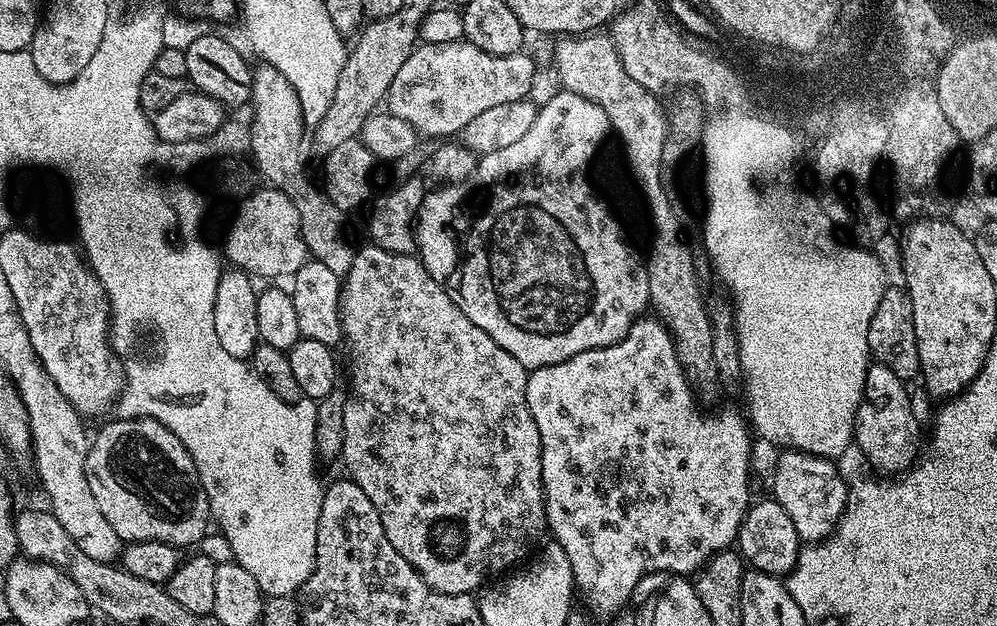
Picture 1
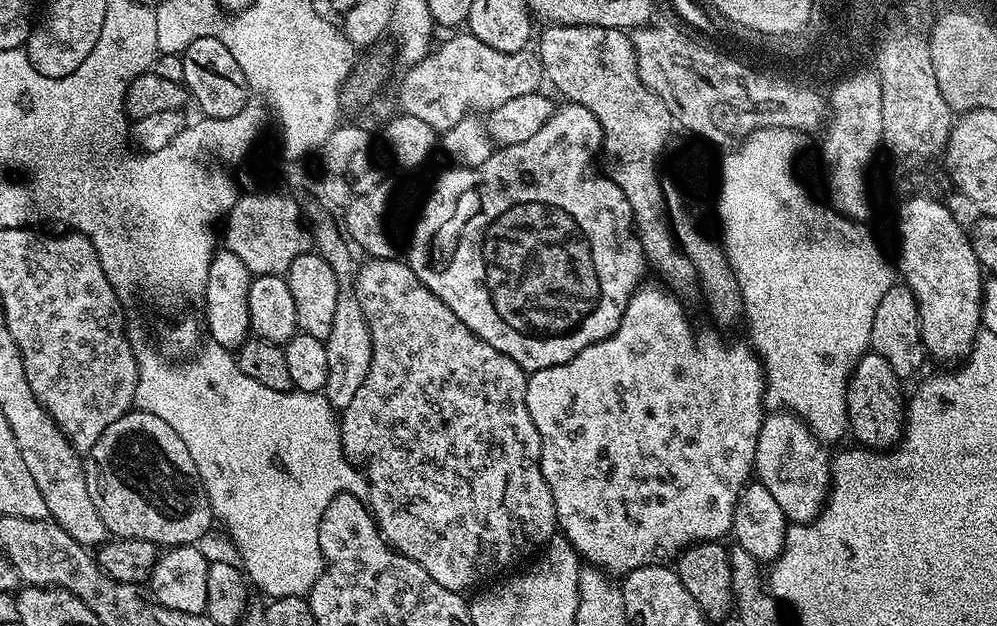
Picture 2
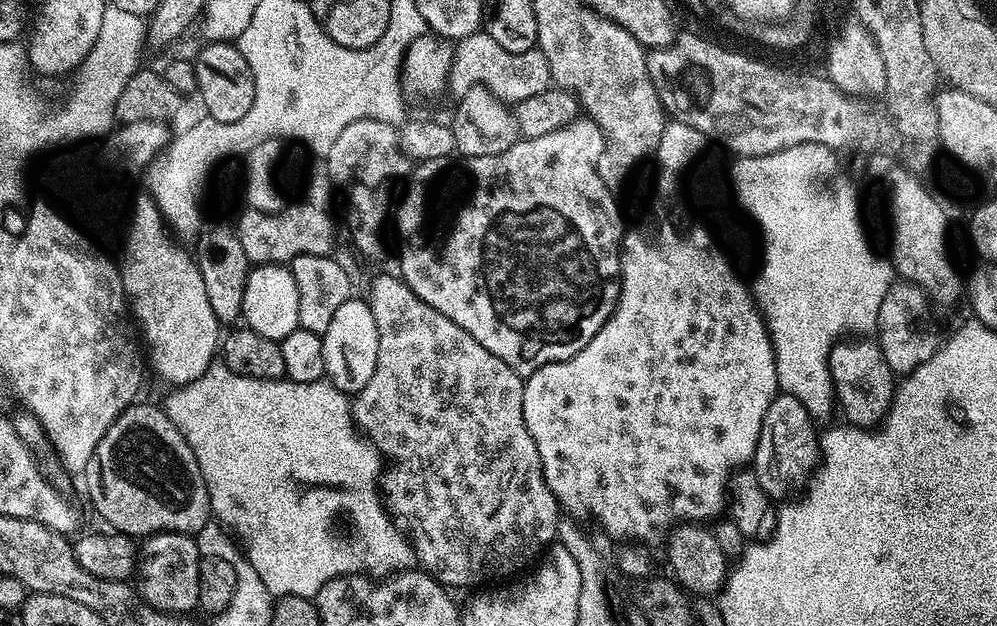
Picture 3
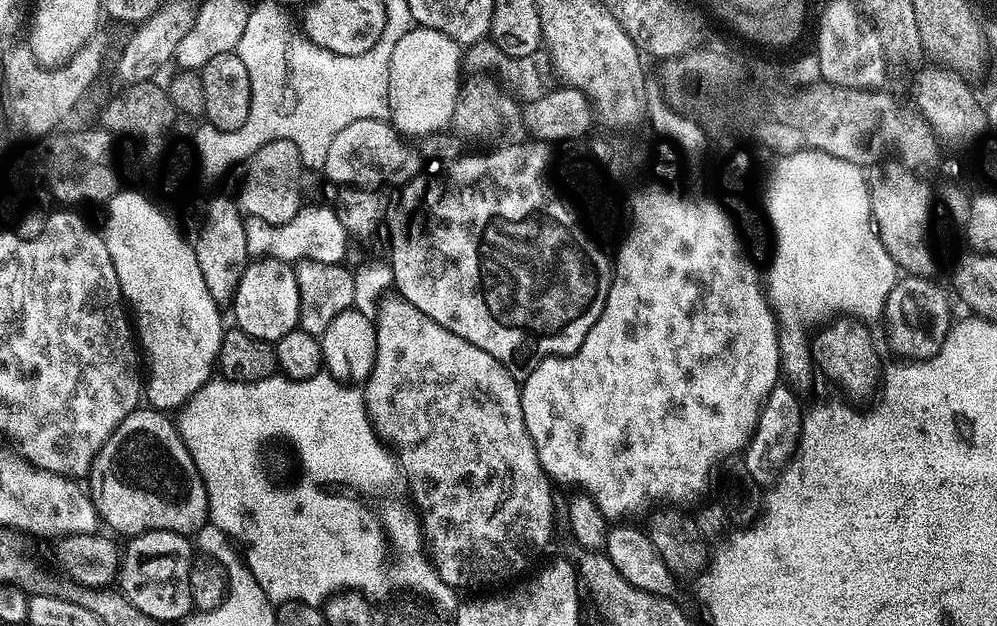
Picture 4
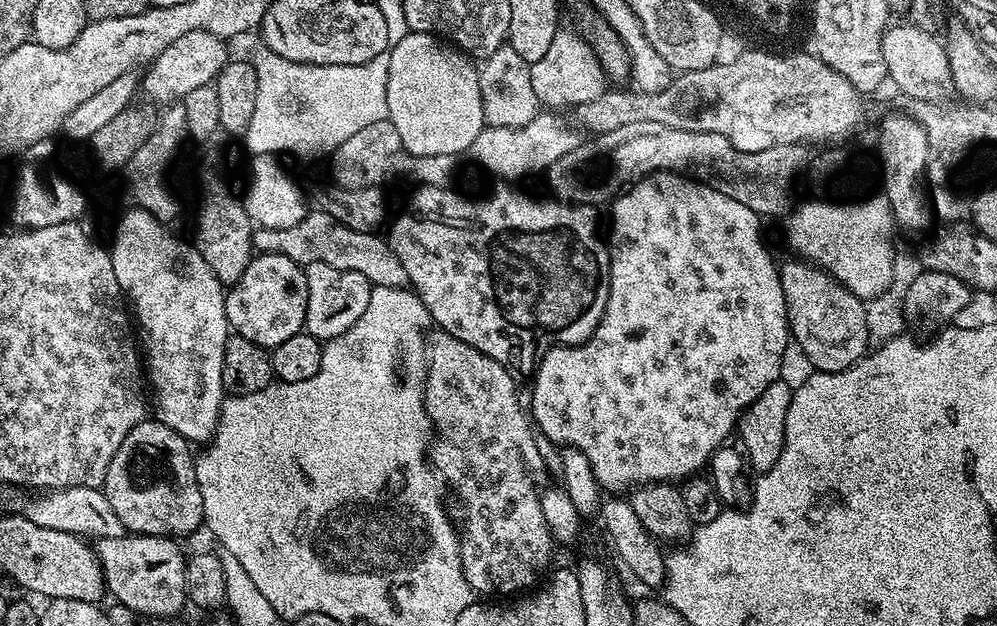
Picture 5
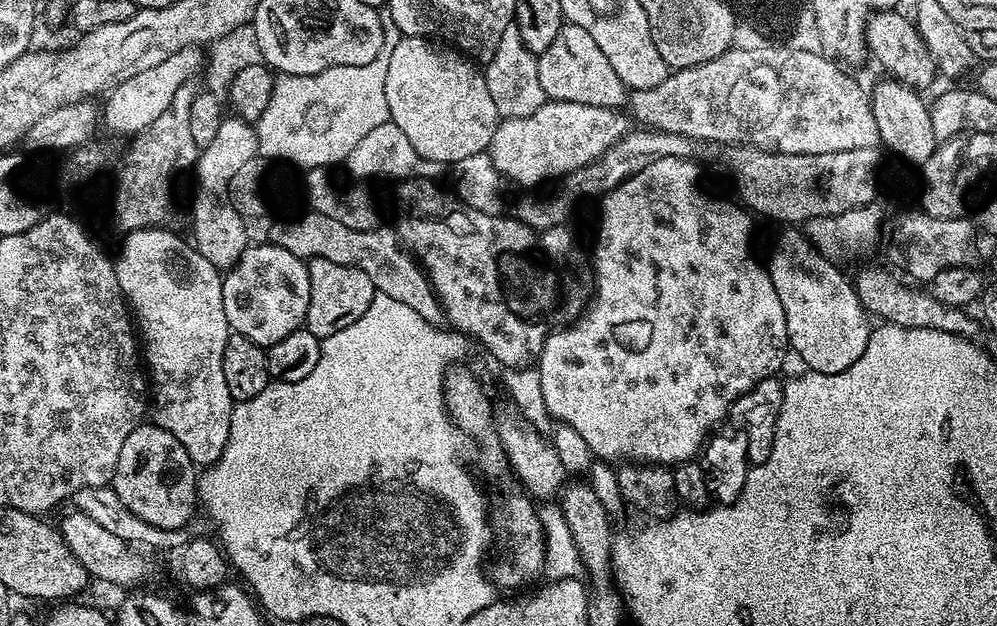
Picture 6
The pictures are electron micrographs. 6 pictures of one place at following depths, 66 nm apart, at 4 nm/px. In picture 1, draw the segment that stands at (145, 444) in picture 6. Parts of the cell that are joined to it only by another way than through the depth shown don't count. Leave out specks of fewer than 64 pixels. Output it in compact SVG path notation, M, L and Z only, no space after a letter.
M151 416L112 418L97 436L95 433L91 437L86 458L86 482L90 482L90 491L98 502L98 510L102 510L102 518L114 526L121 541L157 540L177 546L195 545L209 531L208 499L186 446Z

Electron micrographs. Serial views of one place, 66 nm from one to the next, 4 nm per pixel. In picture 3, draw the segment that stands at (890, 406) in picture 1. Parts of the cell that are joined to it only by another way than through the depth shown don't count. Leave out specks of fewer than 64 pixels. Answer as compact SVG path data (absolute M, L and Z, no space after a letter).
M872 338L841 339L828 355L828 369L832 374L832 387L836 390L839 411L841 408L843 419L856 428L875 428L884 423L897 385L879 343L868 339Z

